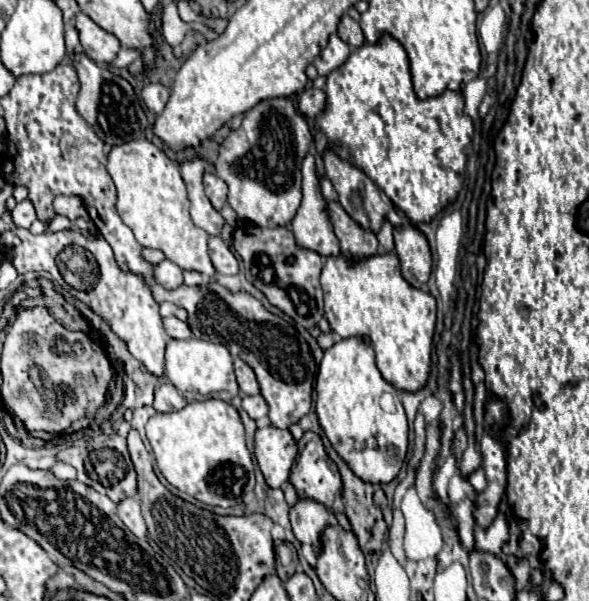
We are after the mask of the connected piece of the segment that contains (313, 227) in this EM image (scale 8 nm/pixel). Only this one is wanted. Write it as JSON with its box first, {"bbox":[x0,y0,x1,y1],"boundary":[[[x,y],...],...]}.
{"bbox":[291,153,339,257],"boundary":[[[311,153],[303,157],[303,201],[291,221],[297,247],[319,253],[321,257],[337,257],[339,241],[325,217],[325,199],[319,191],[315,159]]]}

